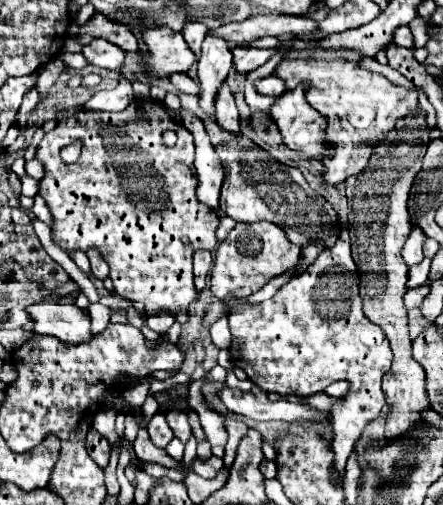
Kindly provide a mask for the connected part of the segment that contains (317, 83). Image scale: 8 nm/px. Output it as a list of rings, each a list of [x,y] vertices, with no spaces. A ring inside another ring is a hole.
[[[281,60],[273,74],[283,78],[287,90],[297,88],[301,82],[307,82],[307,102],[329,120],[325,134],[331,148],[337,148],[337,154],[333,156],[335,160],[323,160],[327,168],[323,178],[331,186],[337,186],[349,176],[357,176],[359,164],[363,164],[359,148],[363,148],[363,144],[367,142],[375,144],[379,136],[391,132],[391,120],[395,126],[395,120],[417,104],[413,90],[399,88],[391,84],[385,76],[365,70],[357,62],[349,60]],[[357,142],[359,148],[355,148]],[[355,160],[359,160],[359,164],[355,164]]]

